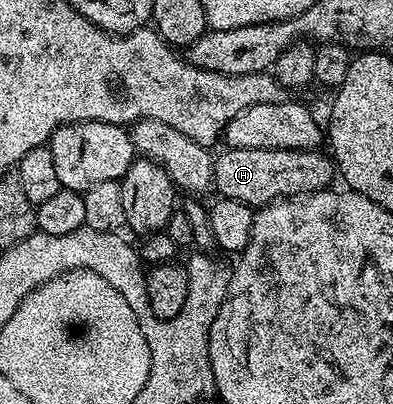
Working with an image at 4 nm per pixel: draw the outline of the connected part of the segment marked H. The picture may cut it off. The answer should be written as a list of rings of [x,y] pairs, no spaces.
[[[226,148],[222,150],[222,153],[215,155],[213,164],[213,189],[218,190],[218,194],[227,200],[244,202],[246,205],[259,208],[265,204],[270,204],[273,200],[280,200],[283,198],[297,198],[299,196],[305,196],[311,192],[320,192],[331,187],[330,184],[333,180],[336,180],[336,165],[329,155],[322,150],[311,150],[309,148]]]

